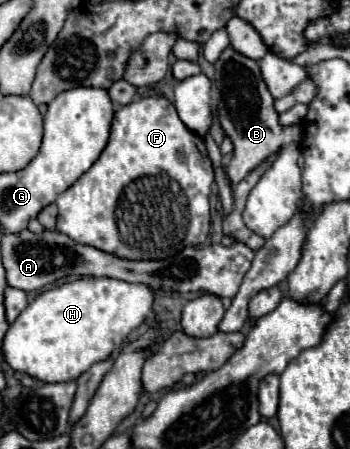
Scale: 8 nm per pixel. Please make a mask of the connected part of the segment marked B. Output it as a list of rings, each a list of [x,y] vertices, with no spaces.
[[[232,47],[224,49],[220,59],[214,65],[216,69],[216,93],[218,93],[218,121],[226,137],[232,139],[234,157],[226,169],[232,183],[240,183],[252,169],[264,163],[280,147],[290,143],[300,143],[300,127],[284,127],[278,121],[274,109],[274,97],[266,89],[266,83],[260,75],[260,65],[254,59],[248,59],[236,53]]]

